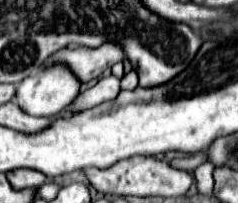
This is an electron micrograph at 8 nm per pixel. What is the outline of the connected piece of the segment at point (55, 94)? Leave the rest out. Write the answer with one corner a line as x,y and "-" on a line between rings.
66,64
54,68
40,68
34,76
28,76
16,88
18,106
32,116
56,116
66,108
80,92
80,80
74,80
74,72

